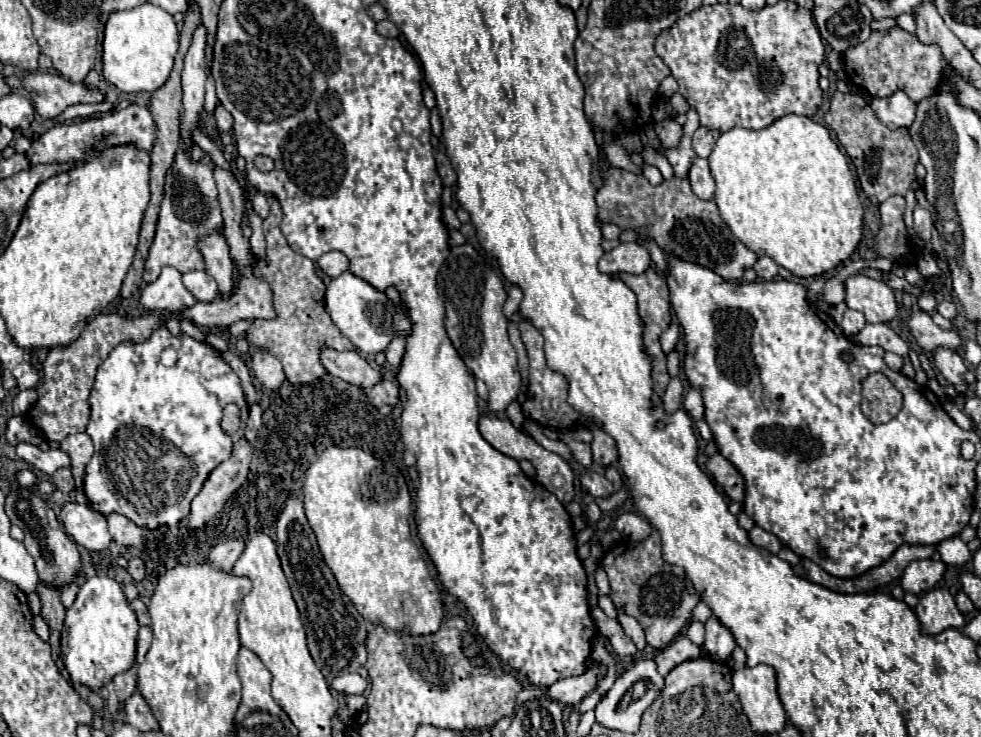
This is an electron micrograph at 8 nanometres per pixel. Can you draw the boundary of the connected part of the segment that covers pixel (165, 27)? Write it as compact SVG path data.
M145 2L131 10L111 12L103 30L103 78L125 94L153 92L171 74L173 56L179 46L179 32L173 16Z

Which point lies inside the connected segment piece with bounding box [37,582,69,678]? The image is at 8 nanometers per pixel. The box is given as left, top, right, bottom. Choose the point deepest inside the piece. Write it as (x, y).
(52, 611)

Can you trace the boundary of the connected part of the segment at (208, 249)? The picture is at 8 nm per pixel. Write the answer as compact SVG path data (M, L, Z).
M221 234L209 236L203 238L197 246L205 258L205 272L217 280L219 292L223 296L231 294L235 288L235 278L233 278L233 262L229 258L229 248L225 238Z

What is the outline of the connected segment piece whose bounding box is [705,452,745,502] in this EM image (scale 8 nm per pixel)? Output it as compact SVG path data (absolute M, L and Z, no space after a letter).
M719 452L713 454L705 468L709 470L709 474L713 476L713 480L723 488L723 492L727 494L729 500L733 502L741 502L743 494L745 494L745 484L741 482L741 474L737 474L735 466L731 462L727 462Z

